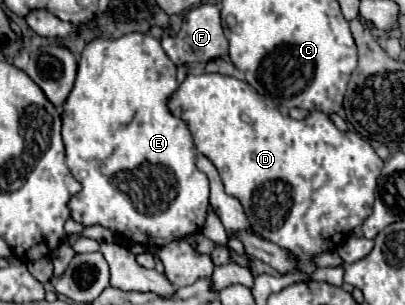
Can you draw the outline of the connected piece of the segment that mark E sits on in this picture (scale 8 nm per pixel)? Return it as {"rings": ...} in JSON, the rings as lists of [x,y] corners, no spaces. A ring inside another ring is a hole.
{"rings":[[[132,32],[132,34],[124,34],[122,38],[116,38],[116,40],[96,38],[86,44],[86,48],[82,50],[80,62],[78,62],[78,76],[76,76],[74,88],[62,106],[62,140],[66,146],[66,162],[68,162],[72,176],[82,184],[82,190],[78,194],[74,194],[74,198],[70,198],[70,202],[68,202],[70,216],[78,224],[82,224],[84,228],[96,226],[96,224],[104,226],[116,234],[126,236],[128,240],[132,240],[136,244],[142,244],[144,248],[158,248],[158,246],[164,246],[166,242],[180,240],[180,238],[186,238],[186,236],[202,230],[202,226],[206,222],[206,208],[208,208],[208,178],[206,178],[206,174],[202,174],[196,168],[198,152],[196,152],[196,146],[194,146],[194,140],[192,140],[192,134],[190,134],[186,122],[182,118],[172,116],[172,112],[168,110],[168,100],[176,88],[178,88],[178,82],[176,82],[174,62],[162,50],[160,40],[156,40],[148,34]]]}

